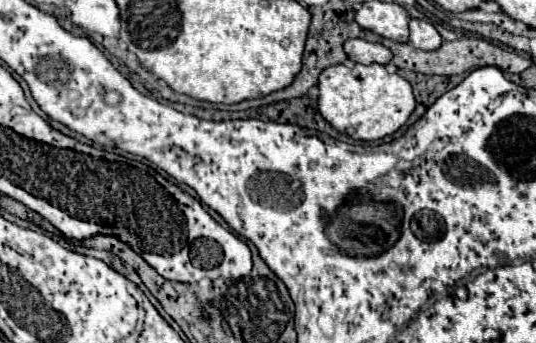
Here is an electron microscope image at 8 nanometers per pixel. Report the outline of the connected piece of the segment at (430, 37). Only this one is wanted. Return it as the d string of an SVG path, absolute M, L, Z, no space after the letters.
M411 19L409 23L409 43L421 51L435 51L439 49L439 45L443 45L443 37L439 35L439 31L421 19Z

